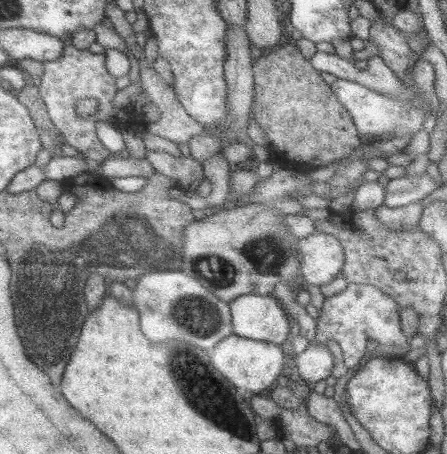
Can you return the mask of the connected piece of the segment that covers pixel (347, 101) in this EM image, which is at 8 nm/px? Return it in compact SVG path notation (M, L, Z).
M334 80L330 85L337 101L344 107L350 115L350 120L356 128L356 134L363 138L371 139L379 137L402 138L402 136L414 136L416 132L423 130L425 121L424 113L412 107L406 107L394 99L388 99L386 95L380 95L378 91L362 87L352 80Z

